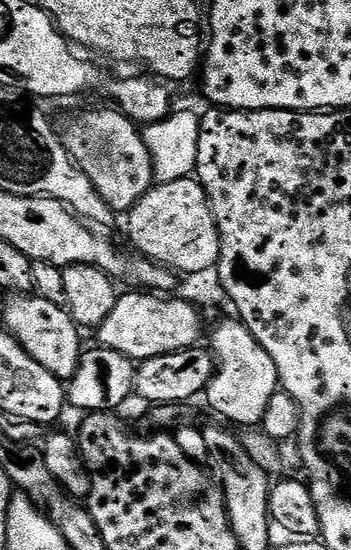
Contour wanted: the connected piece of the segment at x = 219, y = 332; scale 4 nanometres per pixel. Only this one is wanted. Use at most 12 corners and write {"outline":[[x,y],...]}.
{"outline":[[239,319],[221,321],[204,400],[233,425],[262,424],[275,359]]}

